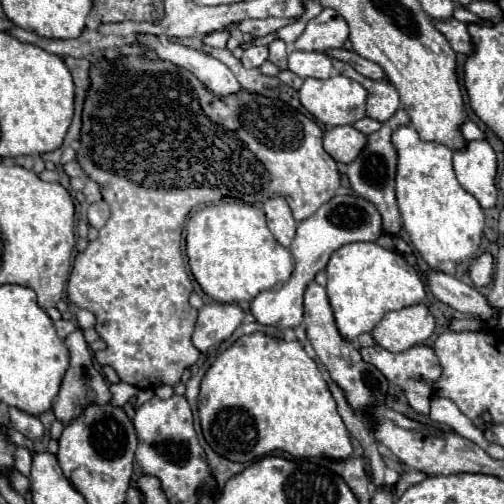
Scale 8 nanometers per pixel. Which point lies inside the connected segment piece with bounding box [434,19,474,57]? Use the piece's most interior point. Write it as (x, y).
(457, 33)

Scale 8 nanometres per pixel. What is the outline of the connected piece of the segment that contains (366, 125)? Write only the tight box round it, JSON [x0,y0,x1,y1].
[354,117,380,135]

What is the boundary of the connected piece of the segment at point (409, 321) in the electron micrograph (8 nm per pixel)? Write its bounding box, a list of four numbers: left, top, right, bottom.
[372,303,434,353]

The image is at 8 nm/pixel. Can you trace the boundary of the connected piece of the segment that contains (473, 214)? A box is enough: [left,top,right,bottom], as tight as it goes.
[392,127,484,275]

